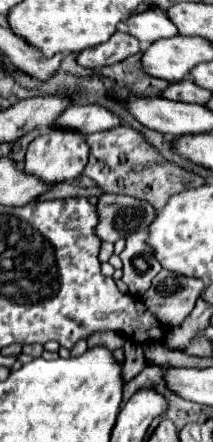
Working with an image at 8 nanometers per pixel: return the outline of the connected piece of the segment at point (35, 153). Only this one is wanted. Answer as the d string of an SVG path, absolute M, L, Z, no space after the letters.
M43 128L41 136L35 138L25 154L23 172L29 176L37 176L43 184L61 184L71 182L81 176L85 164L87 164L87 144L85 136L77 136L77 132L57 132L53 128Z

